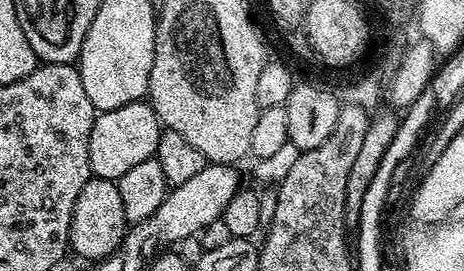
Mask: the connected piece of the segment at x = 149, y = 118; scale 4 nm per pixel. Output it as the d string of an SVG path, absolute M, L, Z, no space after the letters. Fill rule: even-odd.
M149 101L129 102L120 108L101 111L94 119L88 140L91 175L96 178L113 178L115 180L124 176L124 172L128 172L136 164L157 155L158 141L162 132L163 127Z

